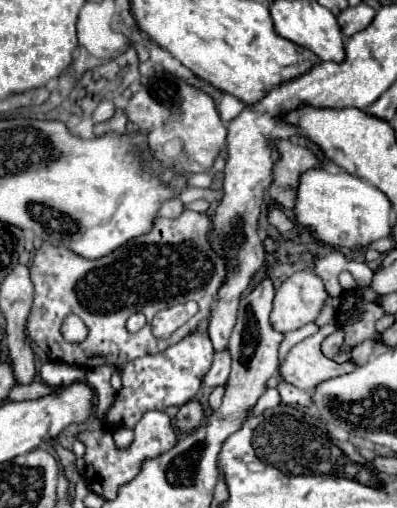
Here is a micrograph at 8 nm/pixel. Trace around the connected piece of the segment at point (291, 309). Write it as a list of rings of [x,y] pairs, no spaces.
[[[299,270],[289,276],[275,294],[271,324],[275,330],[287,334],[313,322],[329,300],[323,280],[311,270]]]

